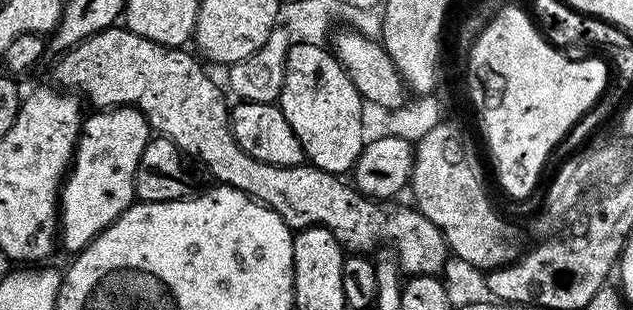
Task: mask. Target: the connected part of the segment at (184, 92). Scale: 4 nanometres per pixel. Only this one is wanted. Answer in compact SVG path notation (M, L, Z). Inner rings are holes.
M113 25L63 52L57 58L60 60L52 67L51 82L65 92L75 93L85 100L88 98L96 109L135 107L144 114L144 120L157 136L174 141L176 148L183 151L189 160L199 164L211 178L213 175L217 184L246 193L263 207L269 207L271 211L278 213L278 217L282 217L288 227L325 227L330 229L330 233L334 233L334 237L345 248L355 249L360 253L371 252L375 243L388 242L392 246L391 254L405 276L441 274L440 270L450 260L448 243L438 225L434 225L434 221L417 211L415 206L395 207L395 202L392 201L373 201L361 195L355 186L348 184L347 187L341 176L331 175L311 165L275 167L250 157L250 153L240 148L238 141L234 141L232 136L230 103L224 100L225 92L222 87L220 92L219 85L196 64L197 56L189 51L179 47L164 47L146 37L138 37L138 33L129 31L127 26Z

